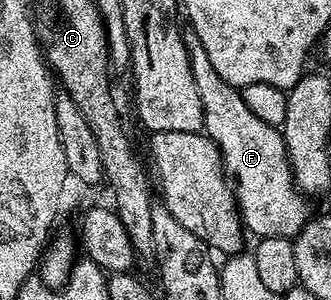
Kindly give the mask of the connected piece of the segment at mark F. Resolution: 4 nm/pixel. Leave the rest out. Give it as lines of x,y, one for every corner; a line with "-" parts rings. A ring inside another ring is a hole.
183,30
183,42
187,45
193,82
197,84
197,94
201,96
203,130
219,149
246,233
256,234
259,240
295,239
309,219
308,199
296,189
282,129
265,124
265,120
249,112
240,87
230,86
217,76
217,68
209,64
209,55
205,53
205,48
201,48
201,40
194,30

